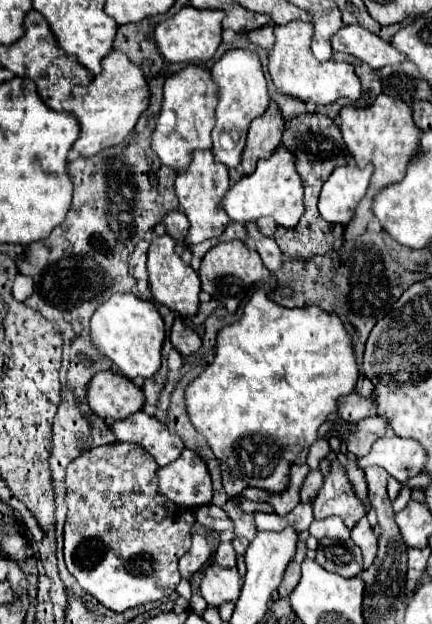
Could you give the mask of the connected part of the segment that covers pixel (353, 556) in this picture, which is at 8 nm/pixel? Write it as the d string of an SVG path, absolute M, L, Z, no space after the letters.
M324 537L316 551L316 561L330 573L342 577L354 577L364 569L360 547L352 539L330 539Z

